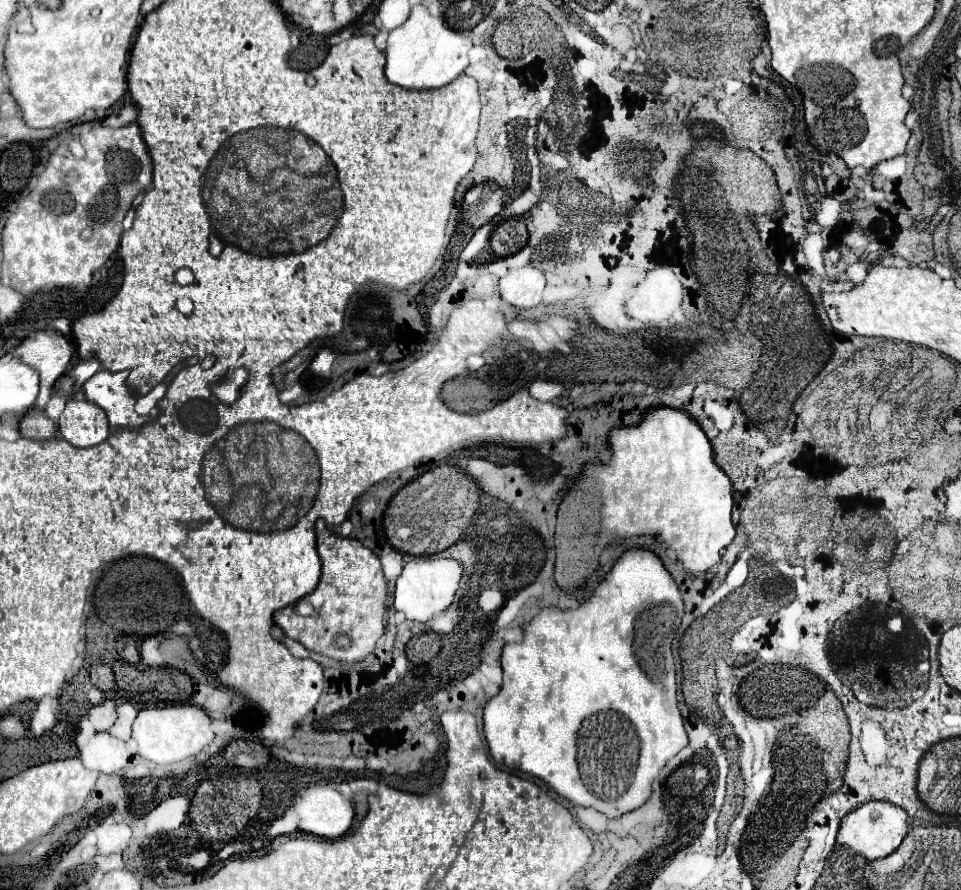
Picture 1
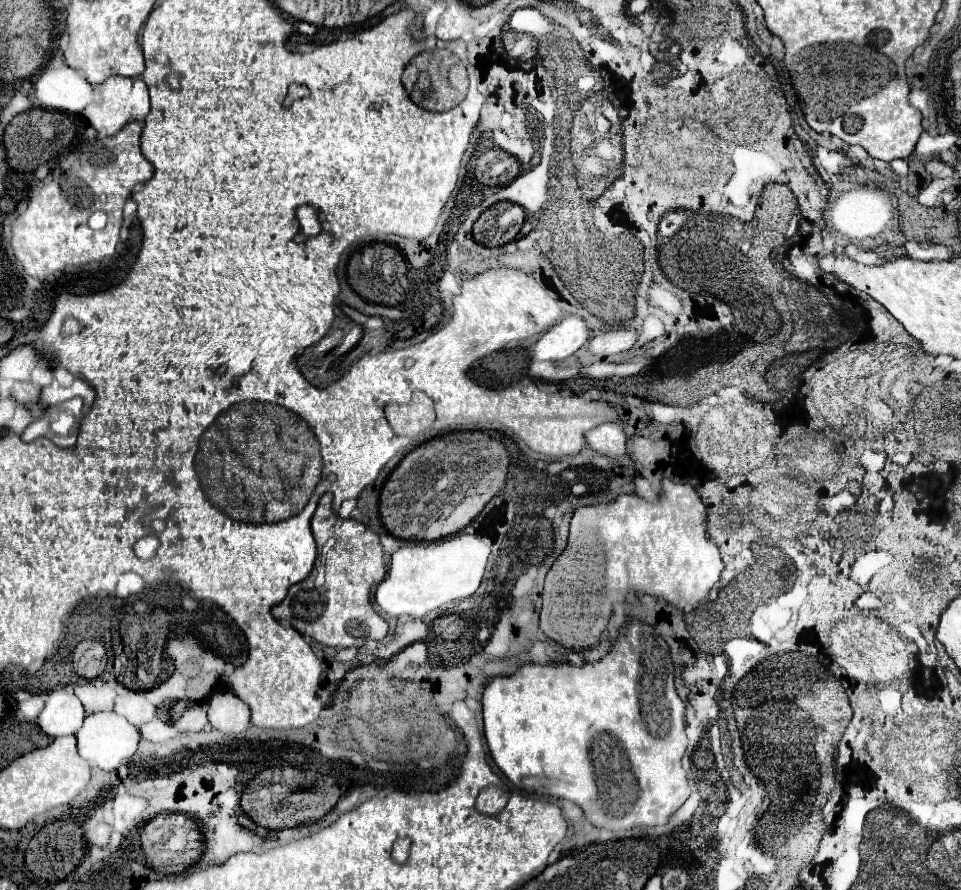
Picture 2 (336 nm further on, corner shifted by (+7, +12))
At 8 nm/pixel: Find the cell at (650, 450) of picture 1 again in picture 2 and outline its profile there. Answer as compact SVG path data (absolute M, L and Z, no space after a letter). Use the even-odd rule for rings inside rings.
M663 480L663 494L657 504L651 504L635 494L623 494L611 504L577 508L571 520L569 544L565 552L555 560L545 578L541 630L567 650L583 652L601 640L607 622L613 614L613 606L625 602L627 594L649 594L667 600L679 610L699 606L719 582L725 568L719 548L707 538L705 532L705 506L697 490L689 484L675 484Z

